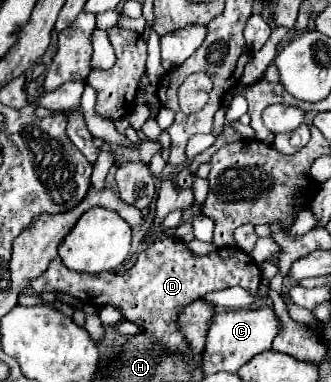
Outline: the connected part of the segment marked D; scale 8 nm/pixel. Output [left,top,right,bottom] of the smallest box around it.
[31,240,261,354]

